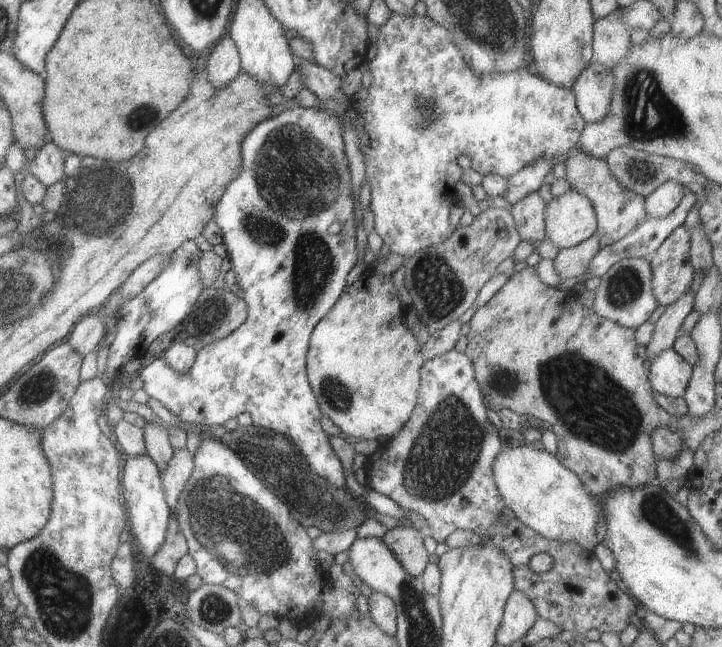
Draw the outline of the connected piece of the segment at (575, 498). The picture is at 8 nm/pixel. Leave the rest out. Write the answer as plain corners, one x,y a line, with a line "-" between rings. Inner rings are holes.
526,445
516,448
503,448
500,454
497,454
492,466
494,482
504,498
506,506
514,512
526,526
535,530
544,538
558,540
560,542
576,542
580,546
591,552
598,544
596,532
598,532
598,520
602,517
602,499
588,494
588,490
582,486
580,478
571,470
568,470
558,457
548,453
545,449
536,450

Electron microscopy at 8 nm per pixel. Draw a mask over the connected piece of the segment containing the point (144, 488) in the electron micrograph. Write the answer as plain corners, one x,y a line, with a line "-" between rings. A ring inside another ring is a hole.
147,452
140,456
127,456
121,480
123,484
123,496
128,508
129,530
132,534
136,552
144,556
144,560
152,560
152,556
160,550
164,544
169,522
174,512
166,502
164,488
156,463

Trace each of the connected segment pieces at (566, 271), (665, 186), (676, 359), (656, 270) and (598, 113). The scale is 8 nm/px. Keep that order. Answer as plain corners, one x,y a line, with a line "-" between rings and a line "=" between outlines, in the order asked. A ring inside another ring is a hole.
594,234
572,248
559,250
553,260
557,276
561,280
580,278
601,248
600,238
=
668,180
645,197
644,208
652,218
664,218
680,204
685,195
686,187
682,183
=
673,348
652,360
649,376
654,391
672,398
685,396
694,367
=
680,224
655,250
651,263
652,288
658,304
670,306
690,292
695,273
690,249
690,232
=
591,61
571,89
576,95
576,106
587,123
600,122
608,116
614,90
614,78
609,68

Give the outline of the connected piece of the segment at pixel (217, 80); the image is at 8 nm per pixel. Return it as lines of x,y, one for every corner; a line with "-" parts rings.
230,33
214,45
214,52
210,54
208,64
202,69
208,74
208,80
216,90
228,86
228,82
232,82
240,74
240,54

